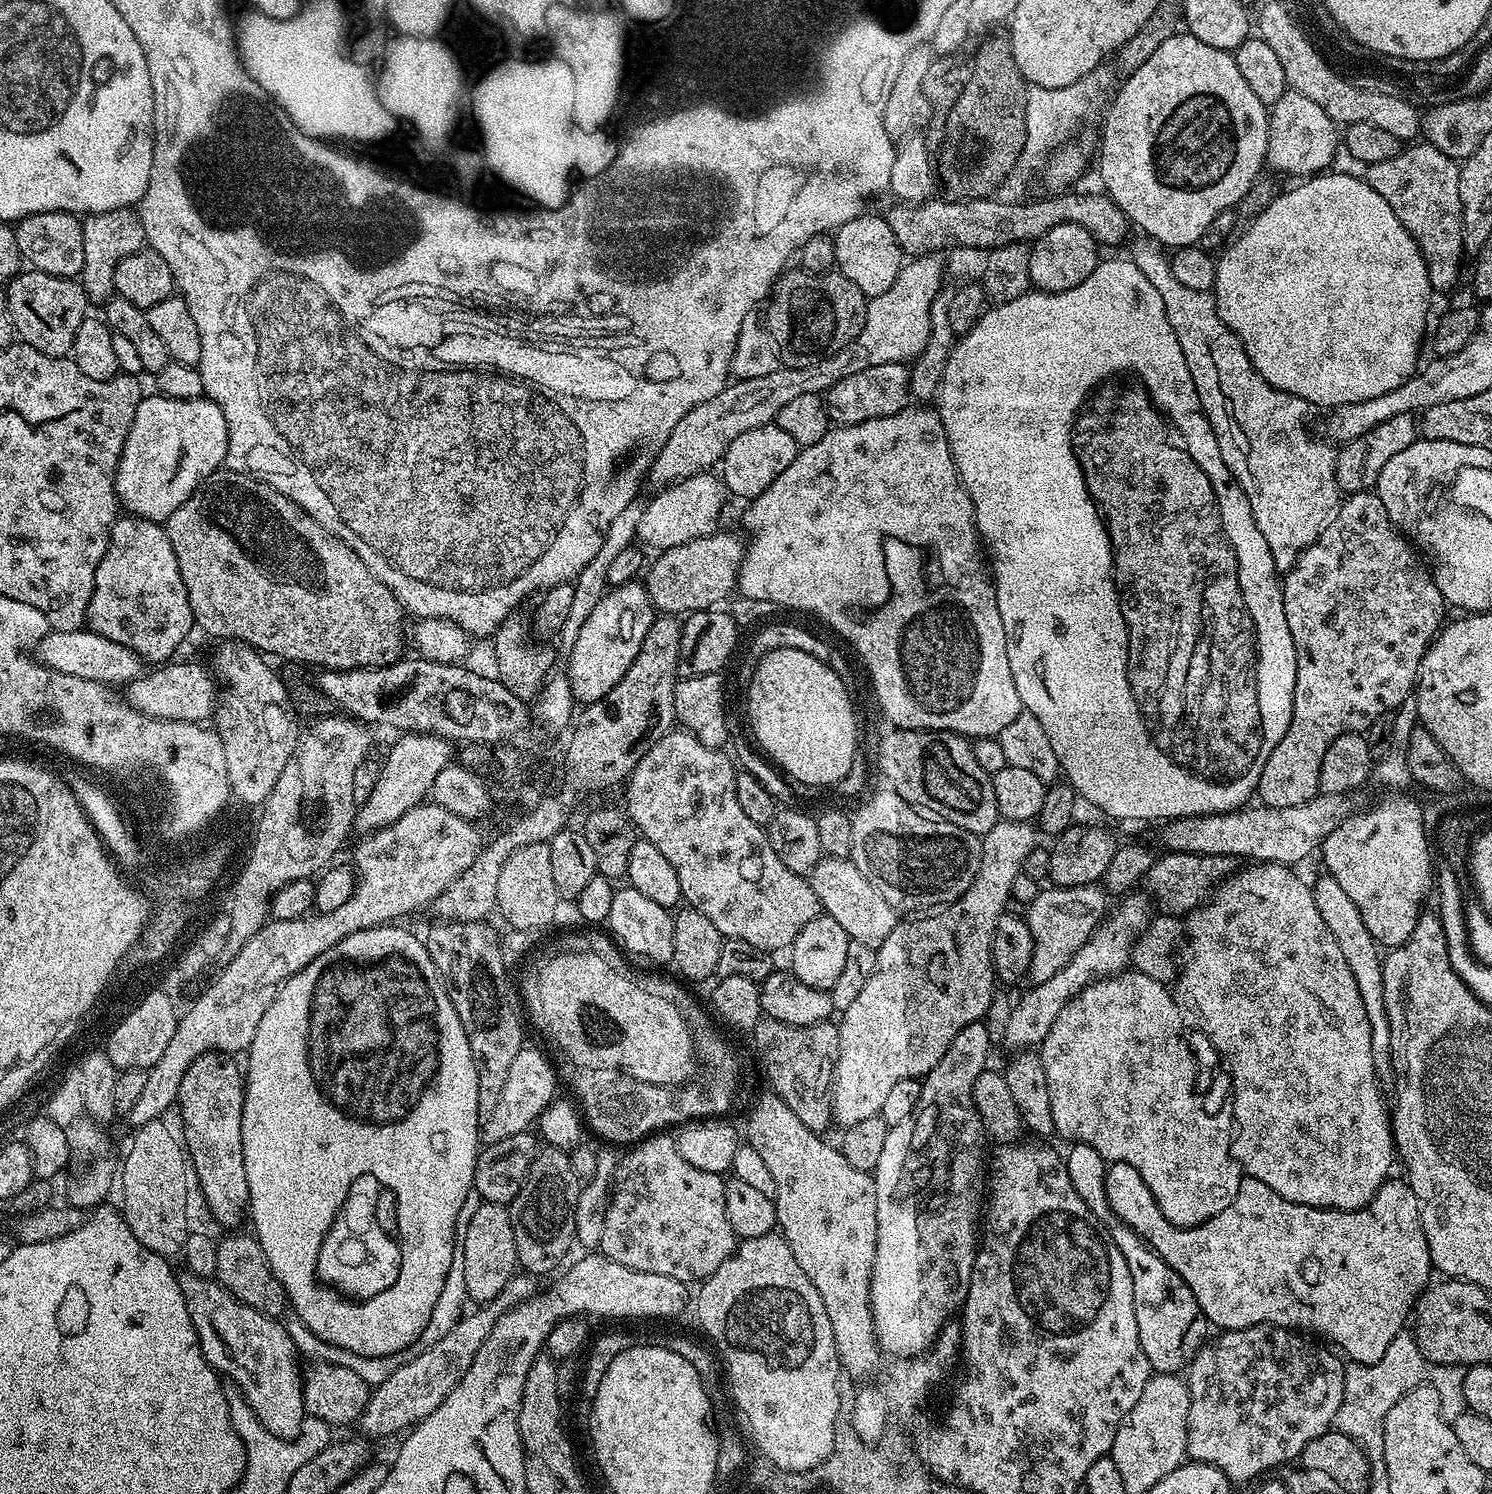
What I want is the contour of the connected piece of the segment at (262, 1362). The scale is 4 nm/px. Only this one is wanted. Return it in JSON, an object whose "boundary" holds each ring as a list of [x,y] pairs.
{"boundary":[[[184,1270],[179,1273],[178,1279],[182,1302],[186,1302],[186,1311],[190,1313],[190,1322],[194,1322],[194,1330],[198,1334],[198,1342],[206,1362],[221,1377],[240,1387],[241,1394],[254,1410],[256,1417],[279,1440],[290,1440],[299,1435],[306,1417],[302,1368],[301,1365],[296,1365],[298,1351],[285,1325],[279,1319],[262,1314],[234,1298],[215,1278],[195,1276]]]}

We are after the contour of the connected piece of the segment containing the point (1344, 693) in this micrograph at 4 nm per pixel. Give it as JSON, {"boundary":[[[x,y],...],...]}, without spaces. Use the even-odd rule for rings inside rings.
{"boundary":[[[1375,491],[1351,493],[1320,531],[1320,537],[1302,549],[1291,564],[1288,577],[1283,577],[1282,591],[1286,626],[1290,626],[1296,651],[1296,685],[1290,726],[1266,758],[1256,787],[1259,803],[1269,808],[1298,806],[1317,796],[1322,758],[1330,744],[1347,732],[1367,733],[1374,721],[1387,717],[1387,712],[1395,713],[1402,701],[1413,695],[1424,651],[1446,620],[1446,601],[1431,571],[1390,522]]]}

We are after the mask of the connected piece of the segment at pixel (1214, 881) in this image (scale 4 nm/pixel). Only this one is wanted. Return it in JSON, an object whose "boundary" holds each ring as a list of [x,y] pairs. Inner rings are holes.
{"boundary":[[[1169,852],[1157,855],[1146,875],[1151,899],[1161,904],[1168,914],[1187,914],[1199,908],[1217,891],[1218,885],[1237,871],[1238,864],[1231,856],[1211,856],[1193,852]]]}

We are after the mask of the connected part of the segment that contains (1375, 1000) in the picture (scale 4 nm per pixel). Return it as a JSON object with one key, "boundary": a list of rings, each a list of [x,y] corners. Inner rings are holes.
{"boundary":[[[1321,874],[1316,884],[1311,885],[1314,902],[1318,906],[1318,914],[1322,914],[1322,922],[1330,926],[1330,934],[1334,934],[1334,942],[1338,942],[1338,950],[1346,958],[1346,966],[1350,966],[1350,974],[1354,974],[1354,982],[1358,982],[1358,994],[1362,994],[1362,1006],[1366,1006],[1366,1018],[1370,1018],[1370,1054],[1374,1058],[1374,1070],[1381,1081],[1391,1081],[1396,1075],[1392,1061],[1392,1043],[1390,1042],[1390,1022],[1386,1014],[1384,1001],[1384,961],[1382,949],[1375,938],[1366,930],[1366,922],[1362,922],[1362,914],[1358,914],[1358,906],[1350,902],[1346,890],[1334,882],[1334,878]]]}

